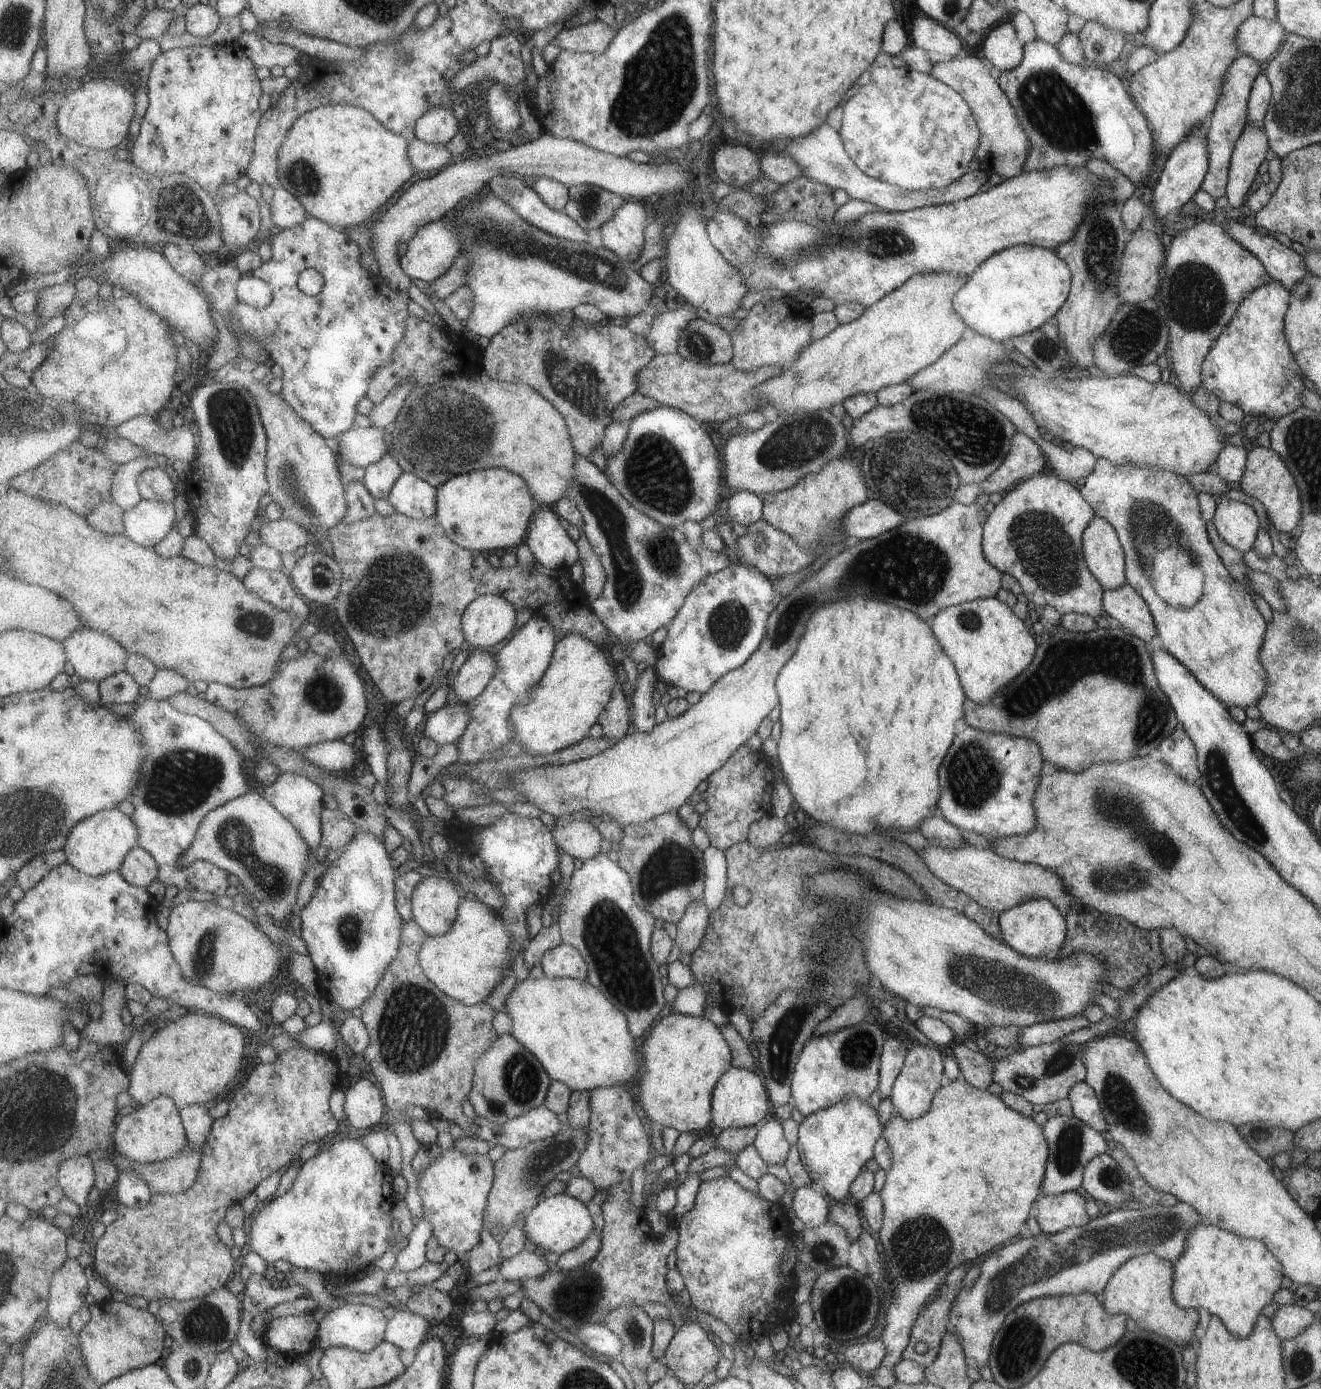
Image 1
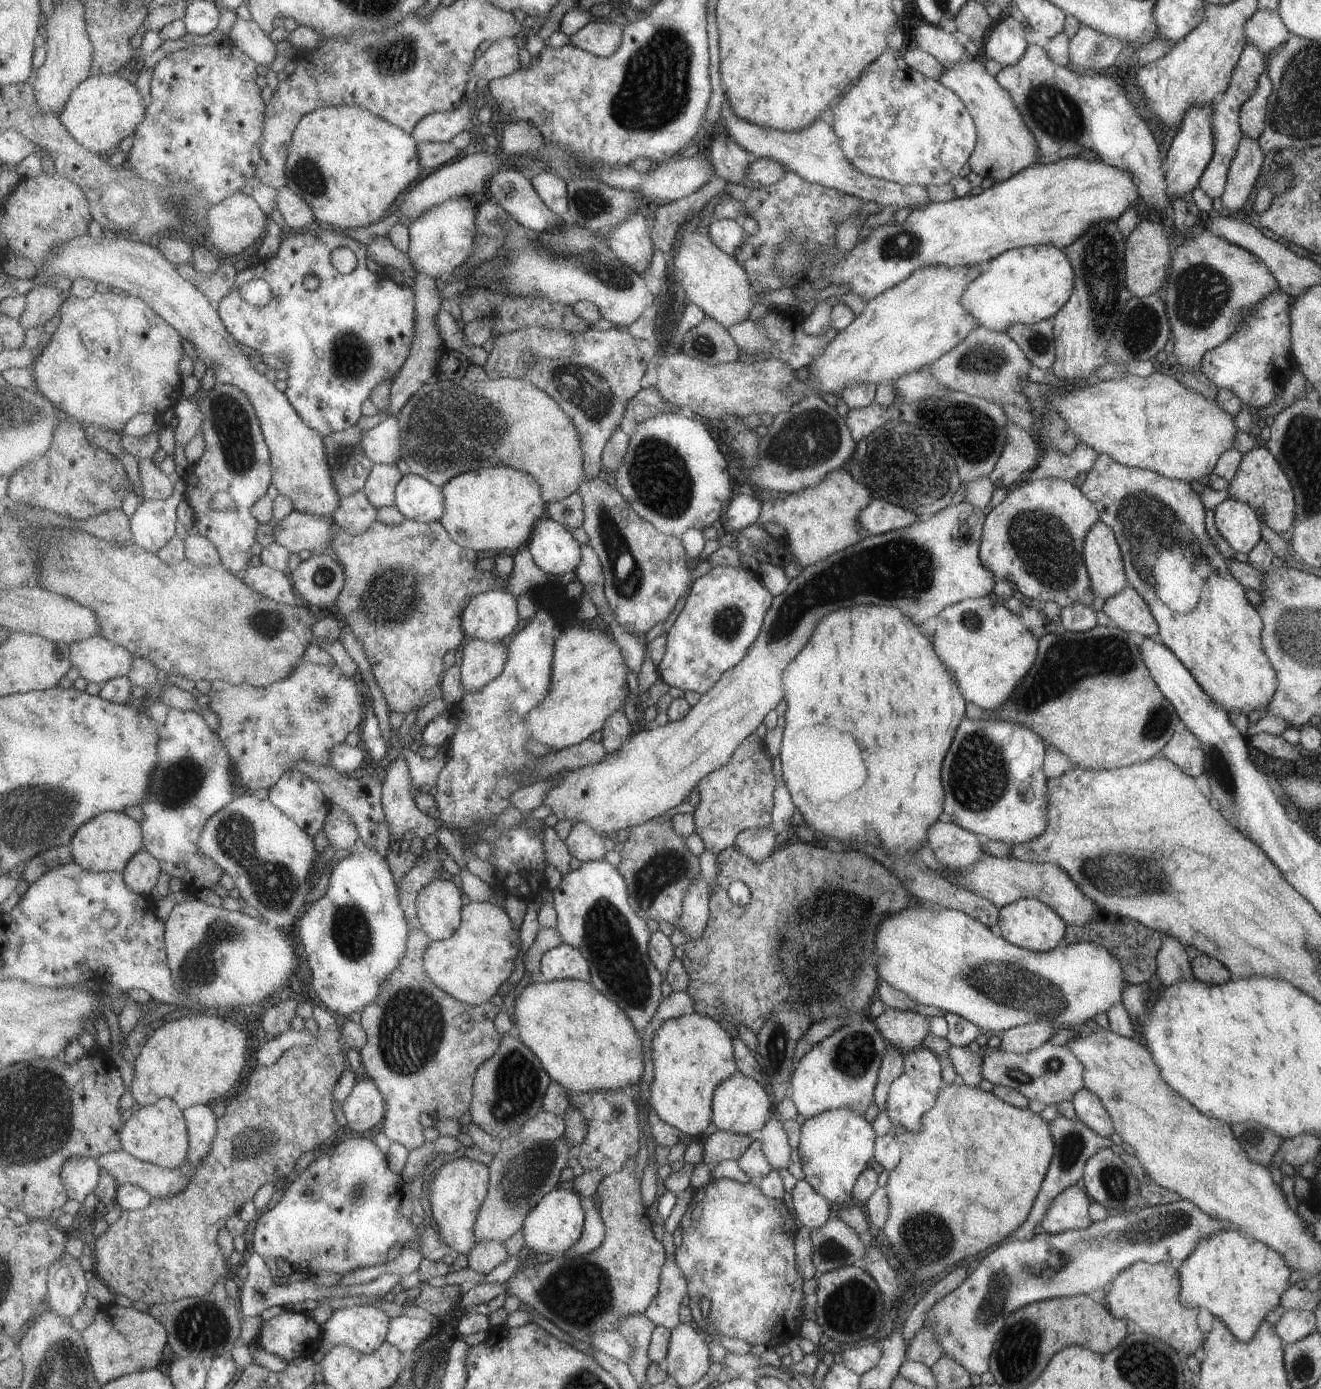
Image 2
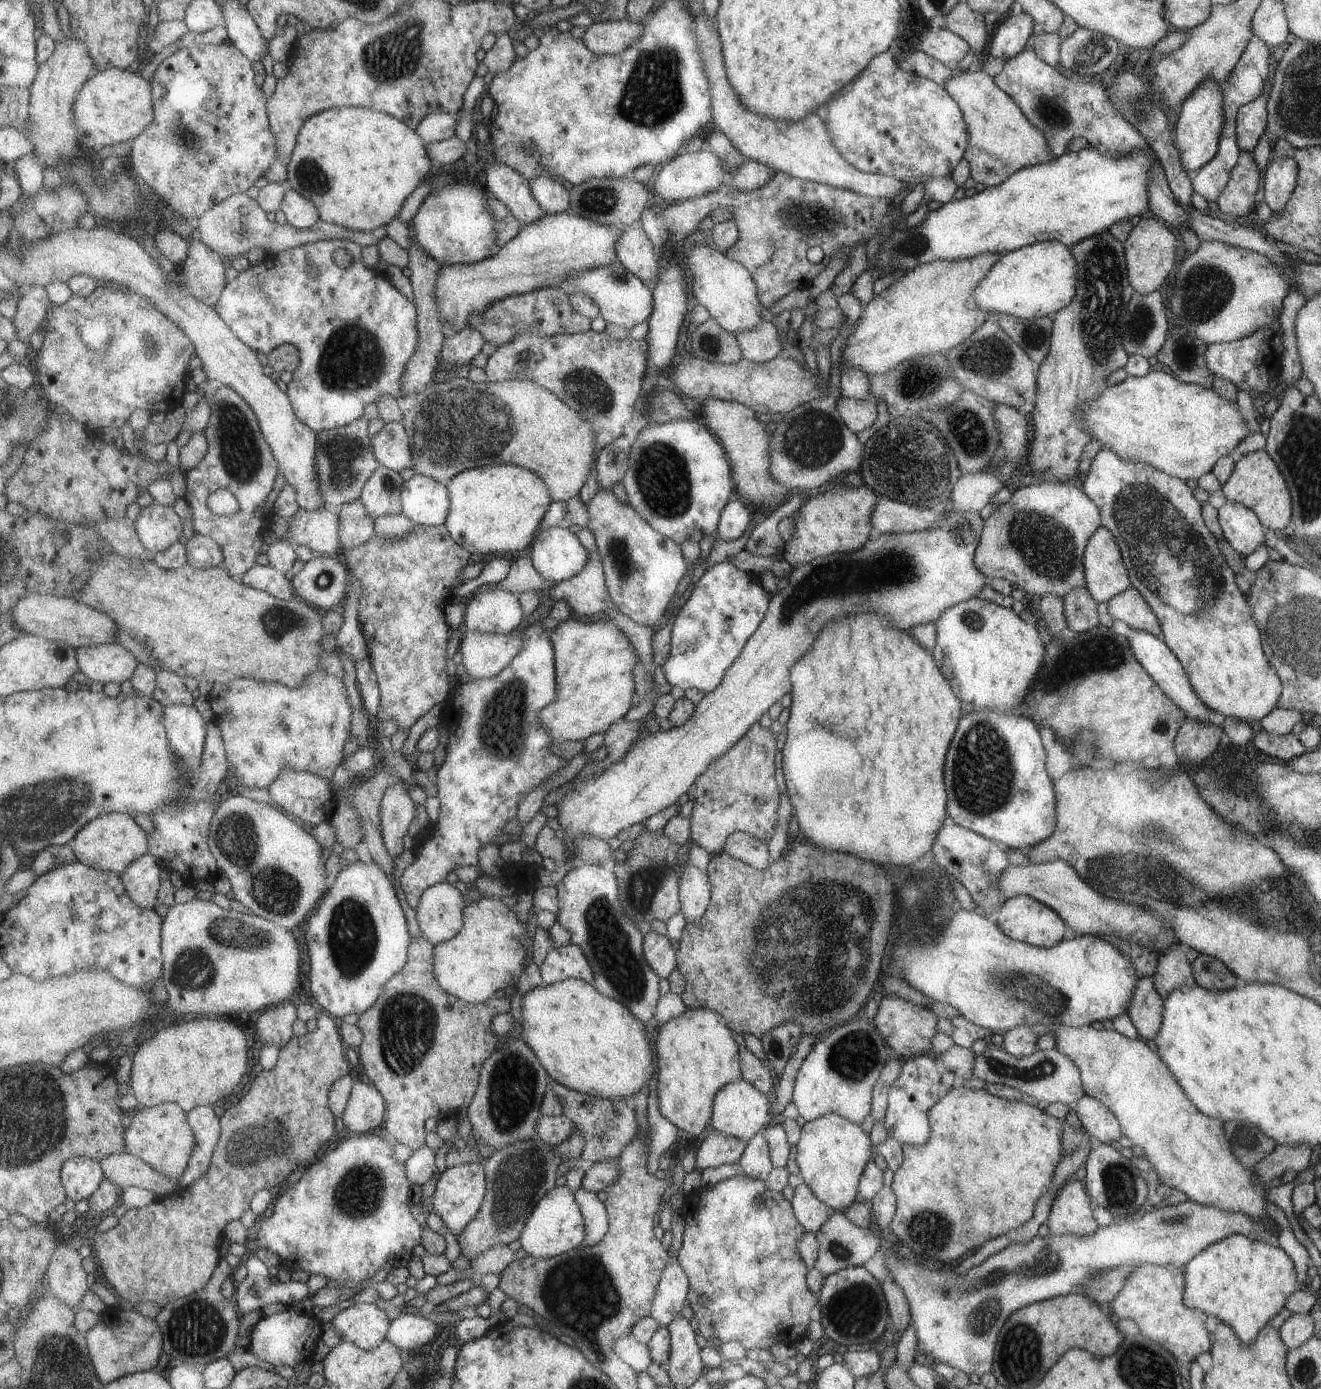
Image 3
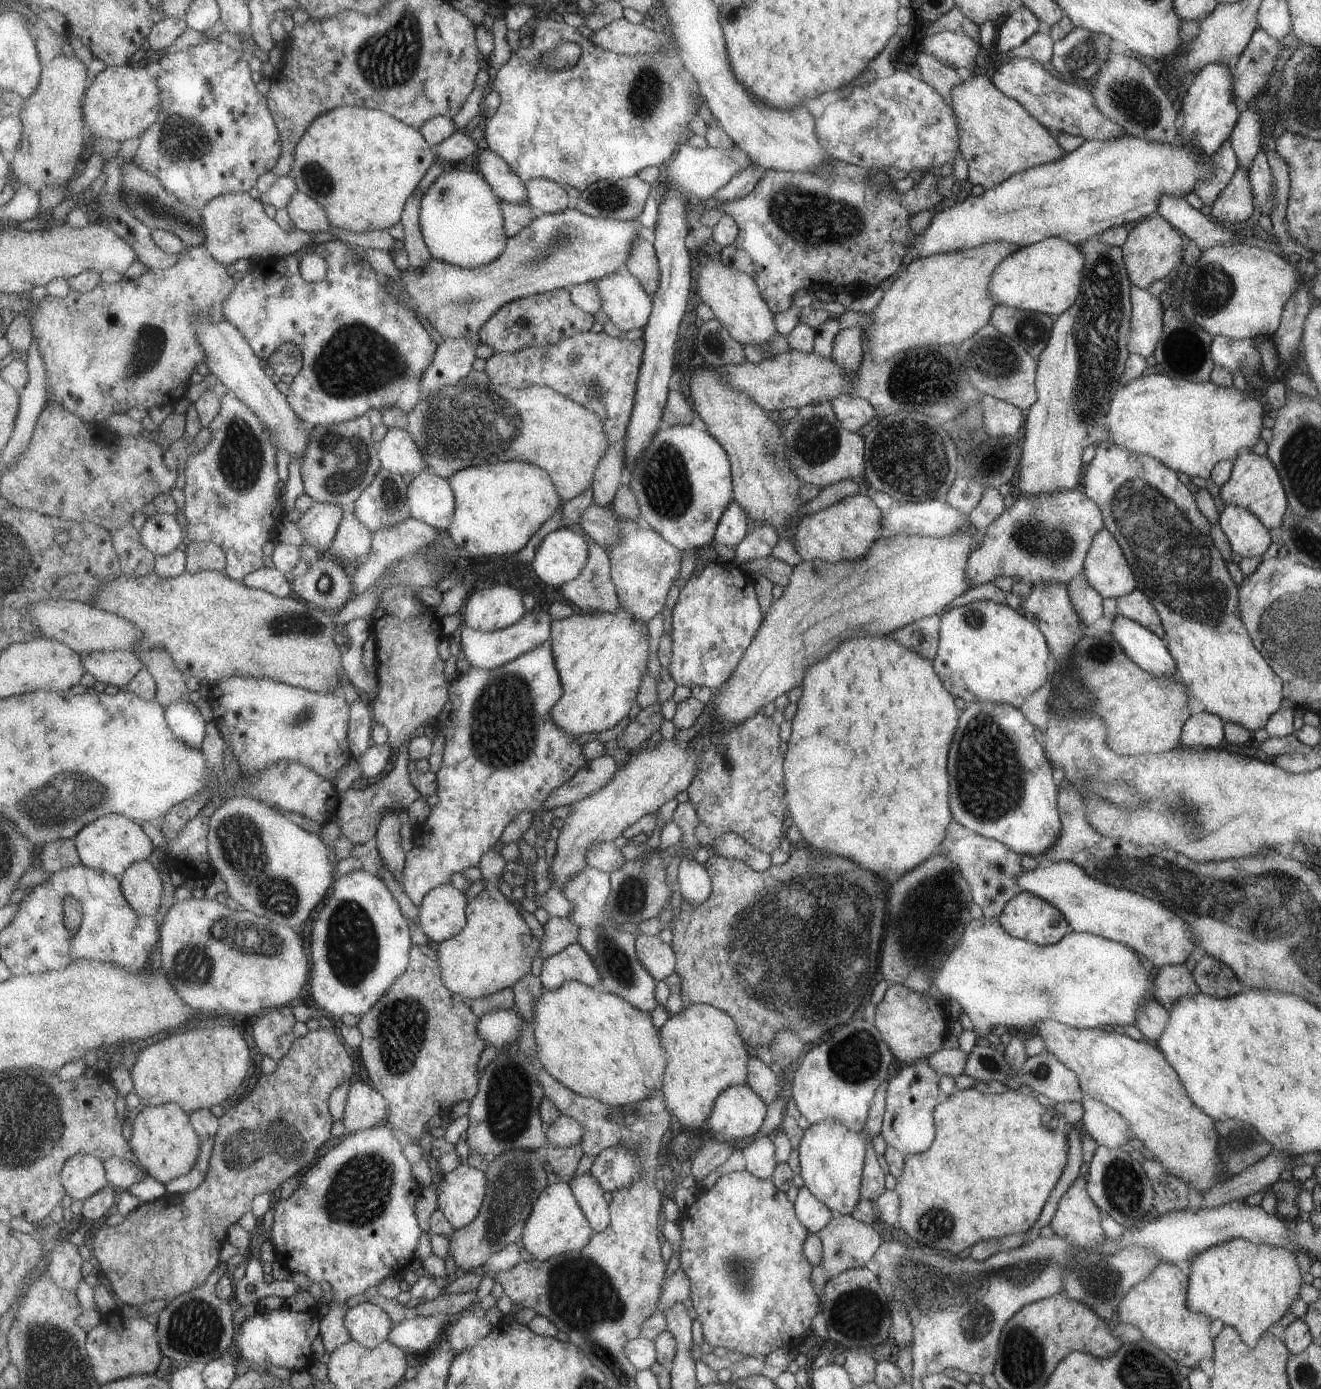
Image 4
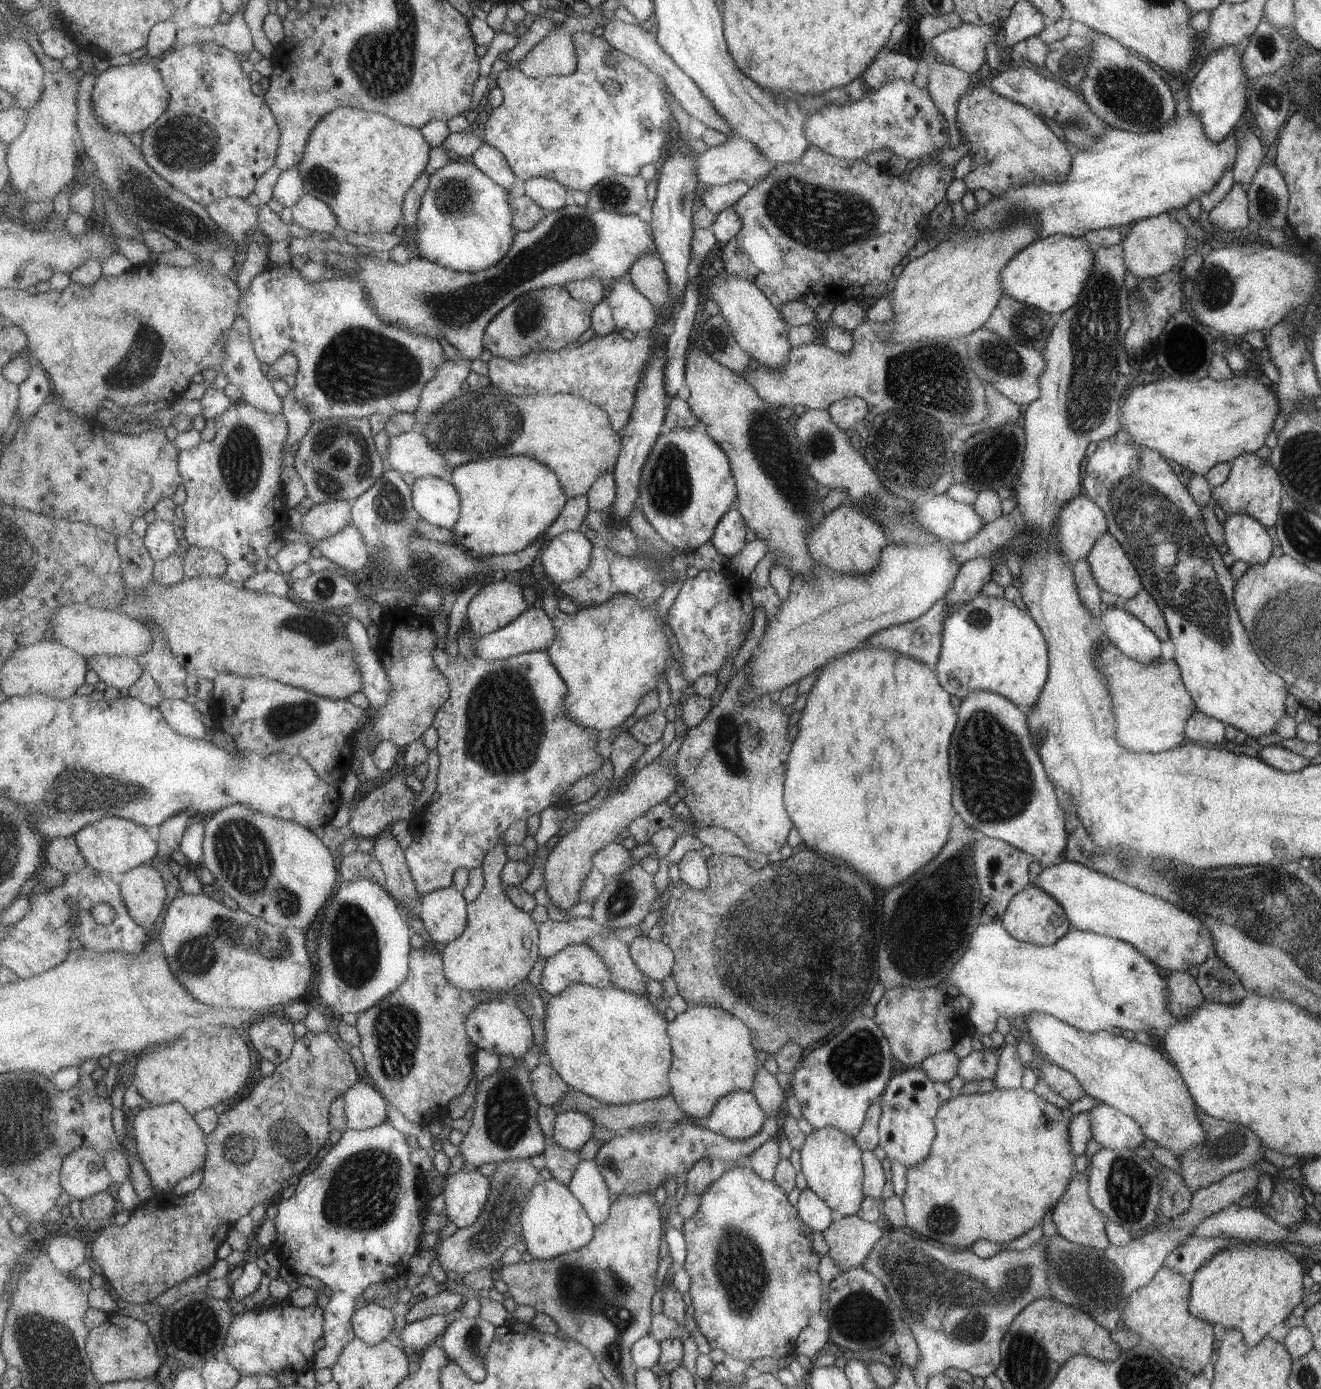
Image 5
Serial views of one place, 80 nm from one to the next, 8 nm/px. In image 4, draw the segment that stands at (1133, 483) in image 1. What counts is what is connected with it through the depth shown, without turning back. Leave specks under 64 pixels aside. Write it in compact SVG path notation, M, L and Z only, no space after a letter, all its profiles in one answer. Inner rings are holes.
M1108 438L1107 440L1097 442L1094 456L1085 465L1082 492L1085 496L1089 497L1089 500L1094 501L1100 507L1104 528L1116 537L1130 568L1135 574L1137 588L1145 593L1145 596L1148 597L1159 613L1160 620L1163 622L1164 631L1166 632L1164 641L1171 658L1174 660L1177 676L1179 676L1179 680L1181 680L1185 688L1187 688L1188 694L1203 704L1203 711L1218 716L1225 723L1243 725L1251 734L1253 734L1255 730L1259 730L1259 728L1264 728L1269 716L1277 712L1279 706L1281 706L1281 698L1283 698L1284 695L1281 694L1281 680L1271 672L1272 668L1267 666L1267 661L1260 655L1247 629L1244 627L1243 620L1240 617L1239 600L1236 597L1236 592L1238 591L1237 586L1235 586L1235 582L1231 580L1231 576L1227 574L1223 560L1219 558L1219 552L1215 552L1214 542L1211 542L1212 536L1209 536L1209 526L1207 526L1205 516L1200 510L1197 510L1198 506L1195 506L1195 500L1193 500L1191 492L1177 480L1175 471L1166 467L1165 464L1155 457L1129 452L1129 449L1121 448L1117 443L1114 443ZM1213 568L1215 568L1215 572L1213 572ZM1139 578L1141 578L1140 581ZM1195 578L1203 578L1203 586L1199 586L1199 584L1195 582ZM1213 590L1215 590L1215 592L1213 592Z

